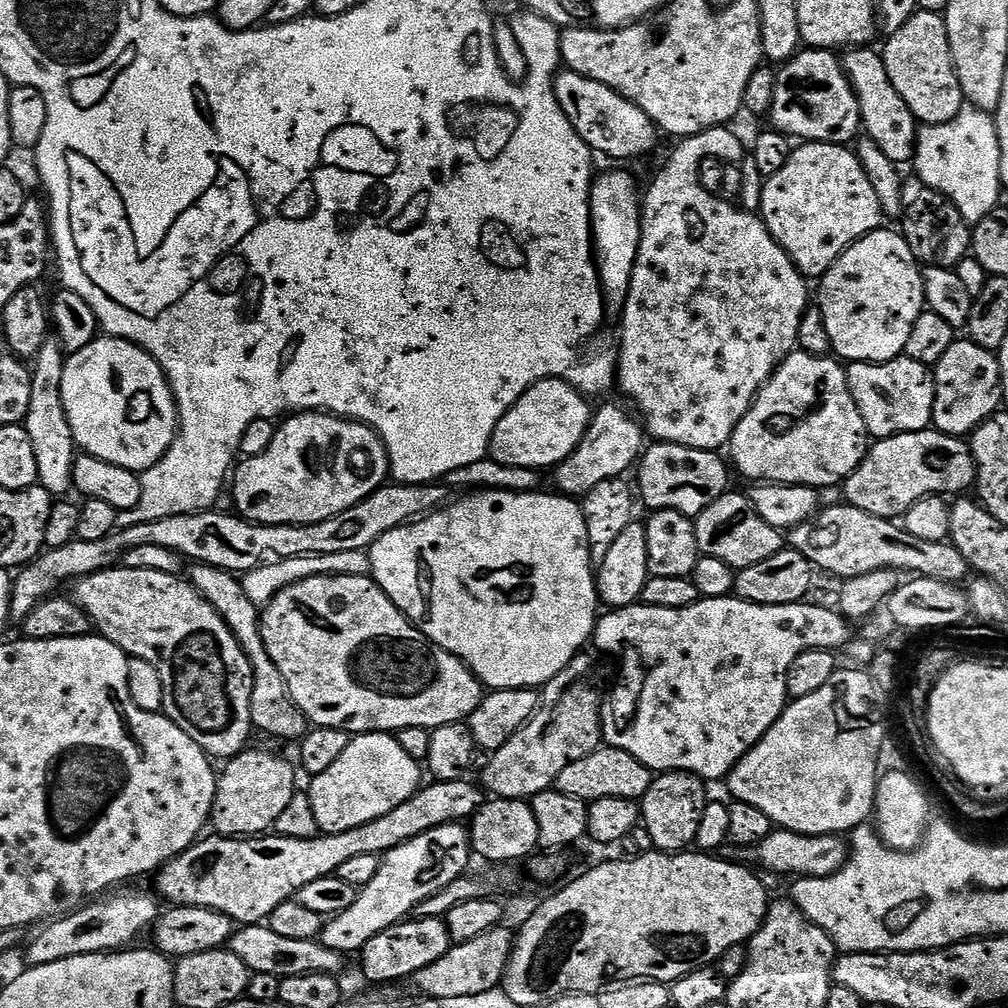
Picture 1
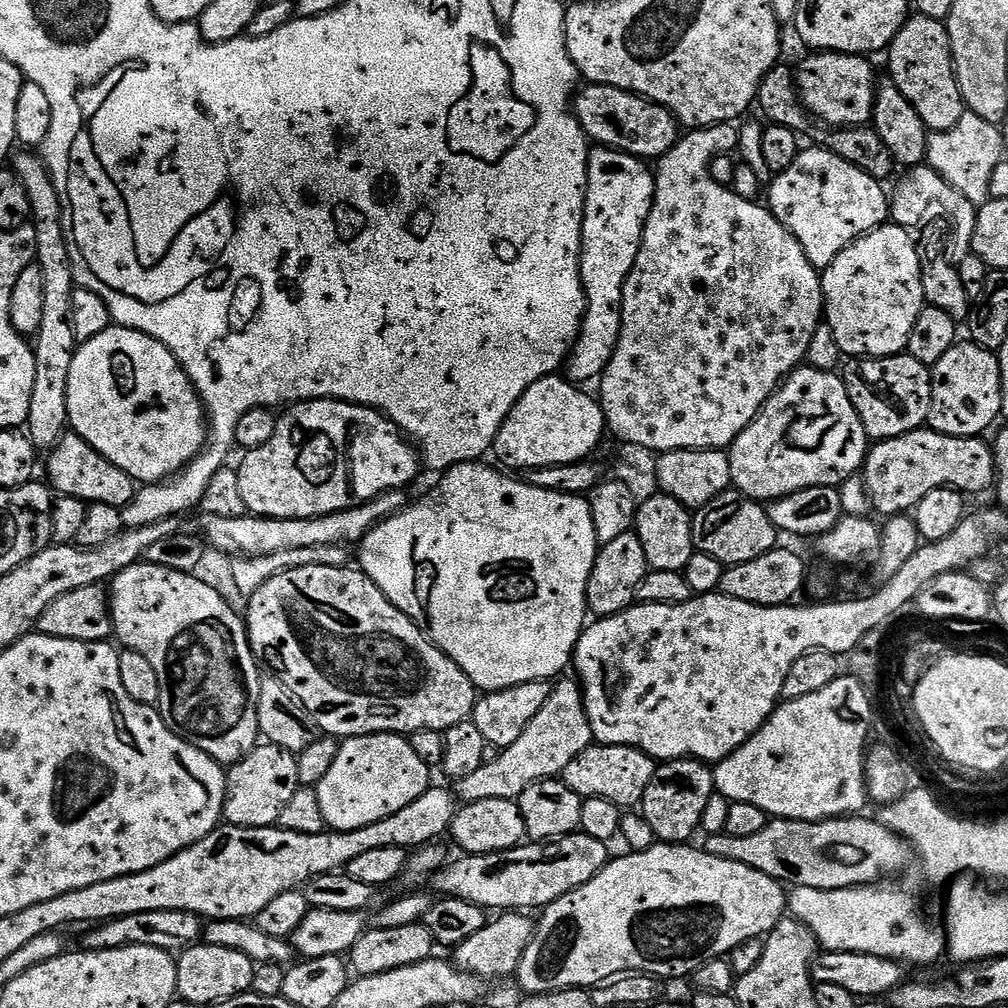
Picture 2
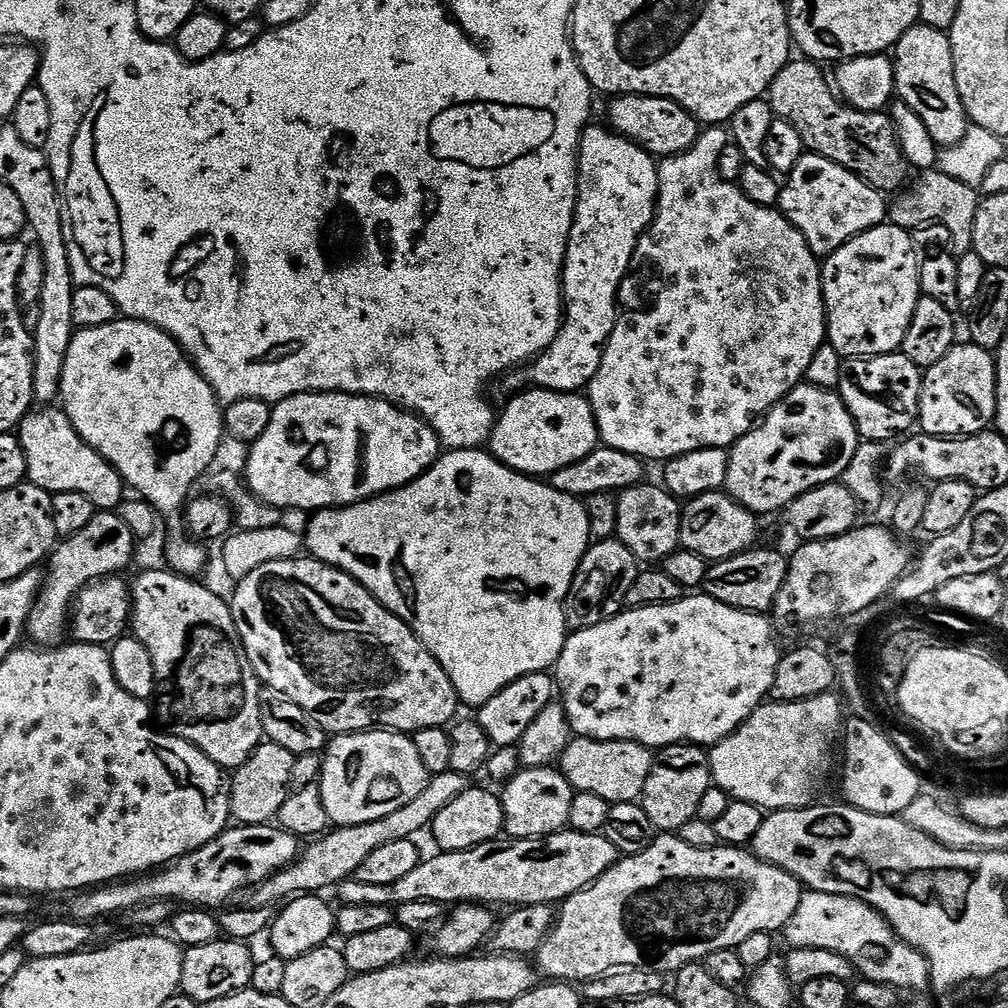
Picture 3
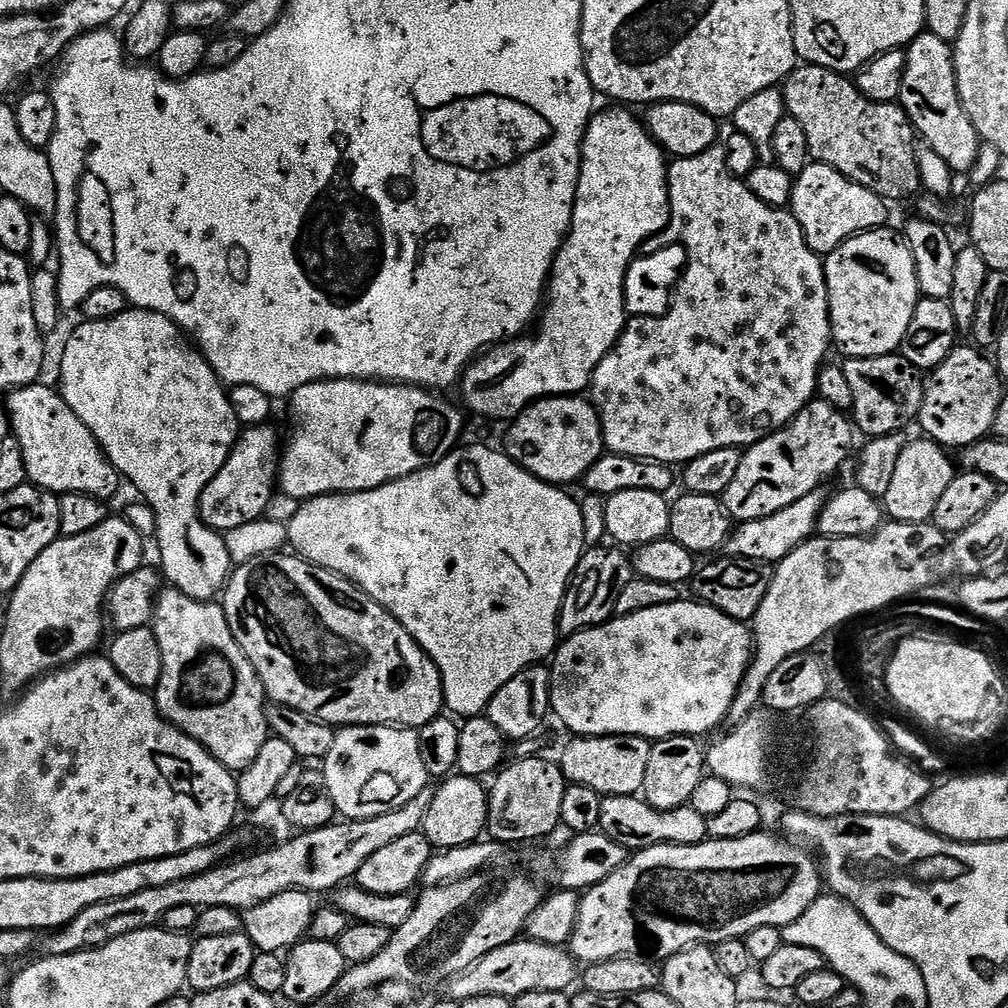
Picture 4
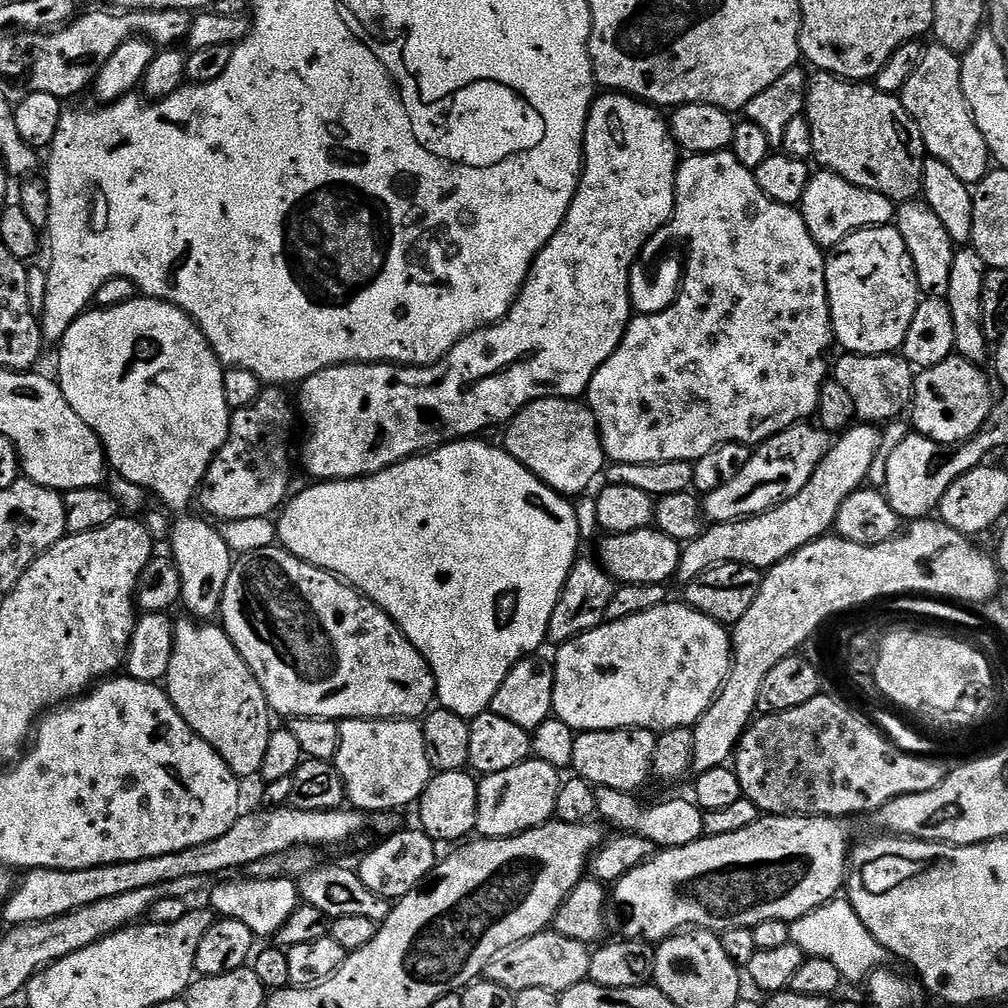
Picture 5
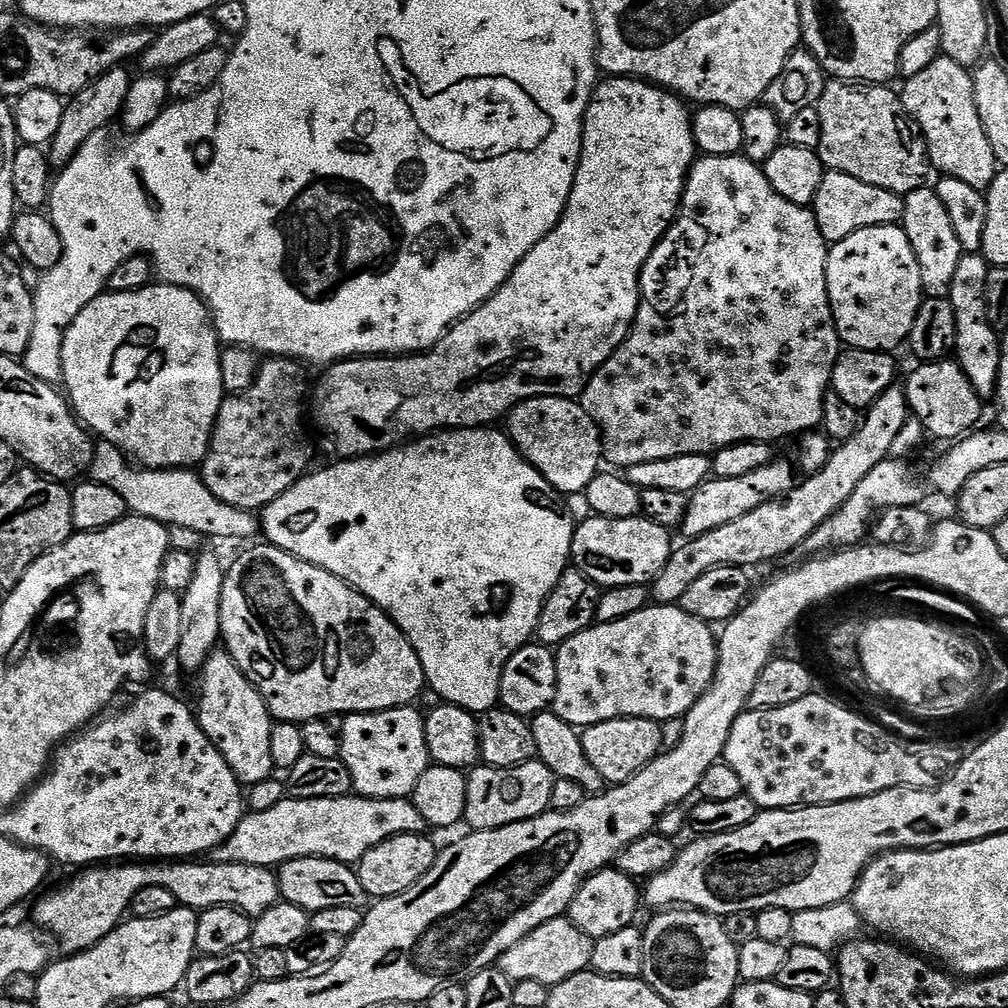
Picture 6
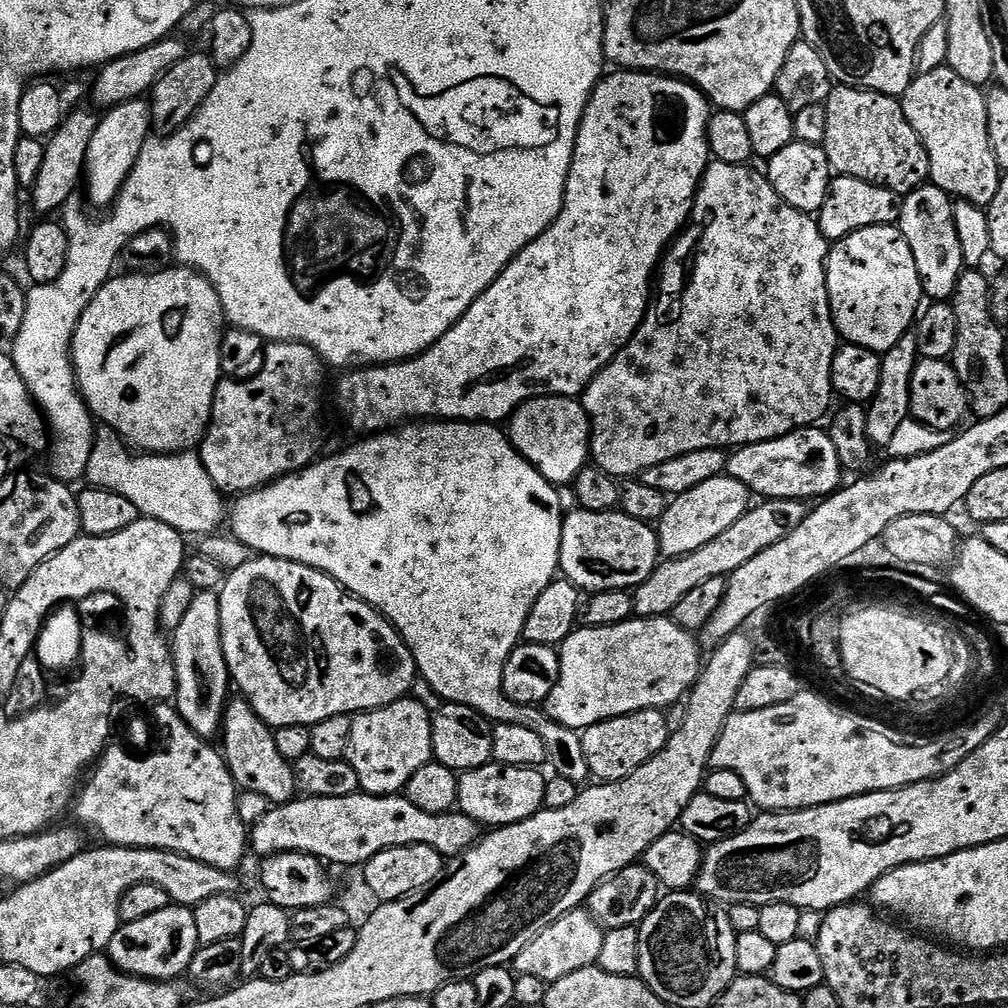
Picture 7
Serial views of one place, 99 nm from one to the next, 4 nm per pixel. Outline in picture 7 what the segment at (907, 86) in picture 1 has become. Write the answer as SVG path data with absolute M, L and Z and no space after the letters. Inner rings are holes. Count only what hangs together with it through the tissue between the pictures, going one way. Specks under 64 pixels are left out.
M945 66L919 73L911 86L904 91L902 103L910 126L914 126L918 138L924 143L931 183L956 200L969 200L981 206L994 202L994 194L998 194L1002 173L990 146L985 93L977 85L966 82L966 78L958 78L952 68Z

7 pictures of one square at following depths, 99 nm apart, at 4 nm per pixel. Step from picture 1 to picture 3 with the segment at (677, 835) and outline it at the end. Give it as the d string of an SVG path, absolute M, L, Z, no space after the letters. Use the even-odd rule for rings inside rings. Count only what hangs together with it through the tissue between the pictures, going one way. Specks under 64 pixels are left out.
M671 744L655 753L650 778L646 778L638 803L646 810L646 818L650 818L657 833L676 834L686 822L697 819L698 805L713 784L709 753L701 745Z

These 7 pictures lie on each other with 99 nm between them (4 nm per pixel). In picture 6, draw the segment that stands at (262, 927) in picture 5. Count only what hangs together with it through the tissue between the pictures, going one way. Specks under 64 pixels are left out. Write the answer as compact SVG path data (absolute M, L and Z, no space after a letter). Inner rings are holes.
M120 862L115 866L92 866L77 871L80 873L69 884L54 889L49 896L41 895L35 901L31 923L41 933L52 935L64 951L61 953L75 954L92 948L120 927L132 907L132 900L147 888L170 890L177 905L184 910L237 908L249 918L266 914L280 900L280 887L273 869L200 863L204 862Z

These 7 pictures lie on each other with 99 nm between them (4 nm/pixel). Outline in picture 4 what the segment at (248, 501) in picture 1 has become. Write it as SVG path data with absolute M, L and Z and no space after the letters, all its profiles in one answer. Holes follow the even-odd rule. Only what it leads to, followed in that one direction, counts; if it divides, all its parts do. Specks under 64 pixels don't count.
M319 380L302 386L297 392L292 393L292 437L287 437L282 448L280 458L280 475L278 477L279 491L296 498L298 501L313 500L319 496L334 496L337 492L361 492L362 490L374 490L386 482L394 482L398 478L406 478L423 468L429 468L431 464L437 464L443 456L457 447L456 439L464 428L464 416L448 400L443 400L443 395L435 391L418 388L415 384L397 384L395 382L377 382L374 380Z

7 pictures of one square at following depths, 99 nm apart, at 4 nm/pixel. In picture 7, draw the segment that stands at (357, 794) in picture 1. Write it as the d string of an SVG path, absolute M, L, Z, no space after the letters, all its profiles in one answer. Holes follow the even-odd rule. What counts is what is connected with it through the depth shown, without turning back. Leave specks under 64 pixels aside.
M405 698L373 712L352 716L350 746L346 757L354 766L361 789L370 796L394 796L403 793L414 770L433 763L432 712L420 700Z

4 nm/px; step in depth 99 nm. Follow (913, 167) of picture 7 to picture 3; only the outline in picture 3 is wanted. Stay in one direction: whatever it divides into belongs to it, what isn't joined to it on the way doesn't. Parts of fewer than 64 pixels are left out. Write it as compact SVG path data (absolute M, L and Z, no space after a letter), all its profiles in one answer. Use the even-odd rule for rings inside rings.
M807 58L789 60L766 93L773 117L790 122L790 126L802 134L802 142L811 155L838 162L838 166L858 173L870 187L877 188L879 192L892 194L903 189L910 165L900 149L900 140L896 137L891 115L887 111L863 112L849 108L838 99L829 77L827 80L820 68L823 67L817 61Z

